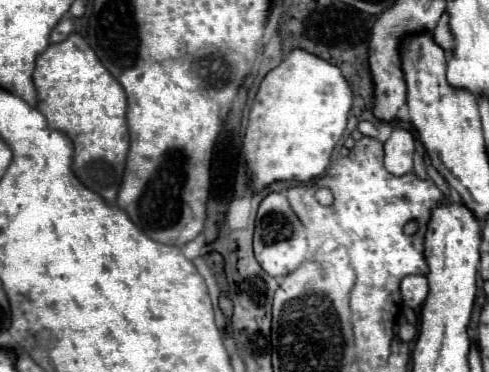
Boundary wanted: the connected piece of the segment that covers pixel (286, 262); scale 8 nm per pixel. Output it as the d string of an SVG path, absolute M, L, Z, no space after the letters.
M271 192L261 200L257 210L255 234L253 234L253 250L261 268L275 278L291 274L303 262L307 252L305 228L301 220L297 220L295 212L289 208L289 202L285 200L285 192Z

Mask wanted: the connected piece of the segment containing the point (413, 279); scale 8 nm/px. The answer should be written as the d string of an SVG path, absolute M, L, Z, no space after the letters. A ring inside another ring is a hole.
M407 276L401 282L401 298L403 304L409 308L419 308L429 292L429 284L425 276Z

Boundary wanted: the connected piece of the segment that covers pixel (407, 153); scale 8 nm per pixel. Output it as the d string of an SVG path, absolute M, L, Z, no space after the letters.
M395 128L389 140L383 144L383 148L385 148L385 158L383 158L385 168L393 176L403 176L413 170L415 144L413 144L413 134L409 130Z

